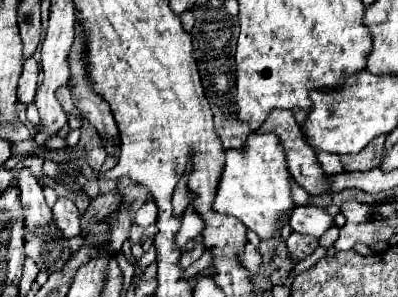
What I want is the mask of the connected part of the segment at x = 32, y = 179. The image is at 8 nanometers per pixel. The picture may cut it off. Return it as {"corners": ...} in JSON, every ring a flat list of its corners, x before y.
{"corners":[[23,167,17,171,17,187,21,189,25,225,31,229,39,225,47,225,53,217,51,207,45,203,43,189,29,167]]}

